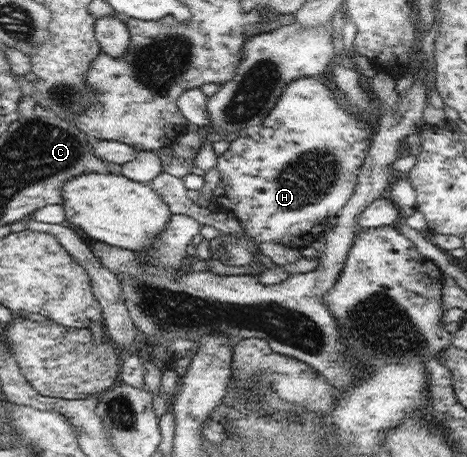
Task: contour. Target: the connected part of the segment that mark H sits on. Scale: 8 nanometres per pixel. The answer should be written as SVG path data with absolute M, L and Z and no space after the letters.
M317 76L312 77L300 77L292 83L286 85L284 93L280 95L280 99L276 101L273 109L264 118L264 121L257 128L251 128L242 130L237 139L230 142L230 146L224 154L220 154L217 159L217 169L220 172L220 181L214 191L210 195L210 201L214 202L218 209L221 211L228 211L234 213L234 217L240 221L244 233L248 235L240 236L236 243L225 242L223 253L219 253L219 257L226 265L235 265L236 267L248 267L253 263L260 263L260 247L258 243L264 243L266 241L272 241L280 243L280 245L286 245L290 248L302 248L310 246L314 241L318 241L325 232L330 228L330 219L337 217L340 209L348 203L348 200L354 195L354 191L357 185L357 173L361 169L361 165L365 160L368 147L370 147L372 136L375 134L374 128L372 128L364 119L361 119L358 115L358 111L355 111L348 103L346 103L337 91L332 91L330 87L326 87L320 79L316 79Z

